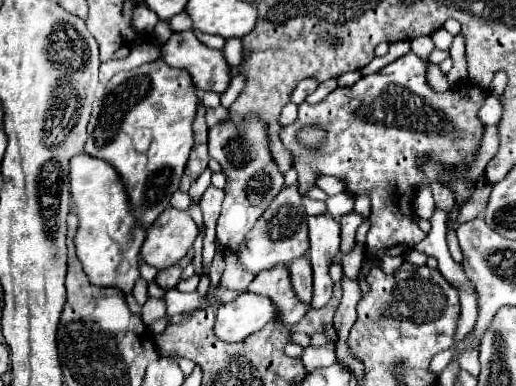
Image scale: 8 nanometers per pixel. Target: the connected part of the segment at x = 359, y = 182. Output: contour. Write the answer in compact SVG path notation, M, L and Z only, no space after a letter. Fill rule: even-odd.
M409 51L407 55L385 65L381 71L361 77L353 87L337 87L317 105L301 103L297 121L281 129L281 141L293 155L293 167L297 169L301 195L315 184L319 175L335 175L345 181L347 193L351 193L353 197L363 193L371 197L371 229L365 241L369 261L379 261L383 255L405 255L407 251L413 249L413 245L417 245L426 237L415 223L413 215L413 197L423 185L431 187L437 207L441 207L447 213L455 207L455 197L451 195L449 187L427 179L417 169L417 157L429 157L433 161L459 167L471 161L471 155L475 155L475 147L479 147L479 135L483 135L483 125L477 119L477 111L483 105L487 93L481 87L473 85L471 81L463 83L457 89L435 93L427 87L425 71L427 71L425 63L413 51ZM305 123L321 125L327 131L327 141L321 149L309 151L295 141L295 133Z

